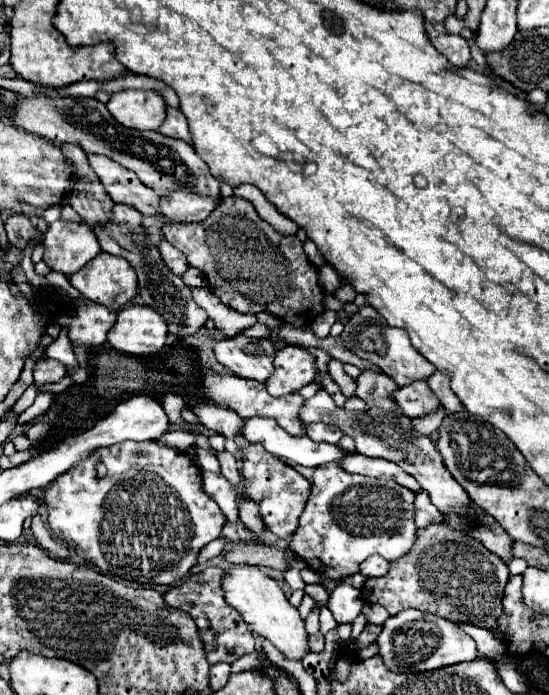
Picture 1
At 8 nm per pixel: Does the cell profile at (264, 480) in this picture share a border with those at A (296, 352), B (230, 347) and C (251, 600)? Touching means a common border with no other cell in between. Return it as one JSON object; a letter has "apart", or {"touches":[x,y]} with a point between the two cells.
{"A":"apart","B":"apart","C":"apart"}

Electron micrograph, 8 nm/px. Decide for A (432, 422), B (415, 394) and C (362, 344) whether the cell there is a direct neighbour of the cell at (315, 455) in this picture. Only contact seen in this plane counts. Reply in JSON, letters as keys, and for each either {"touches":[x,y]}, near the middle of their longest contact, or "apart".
{"A":"apart","B":"apart","C":"apart"}

